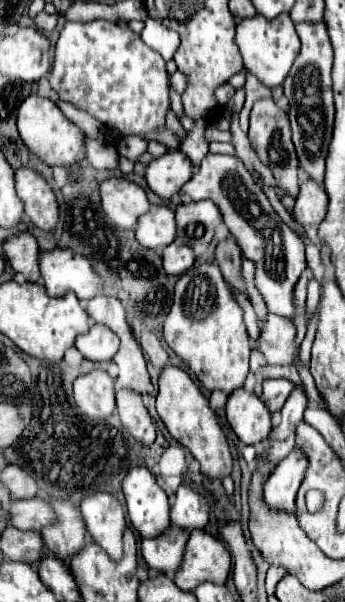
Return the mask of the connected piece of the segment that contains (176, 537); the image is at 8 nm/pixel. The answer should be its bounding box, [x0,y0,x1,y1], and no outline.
[142,527,188,577]

